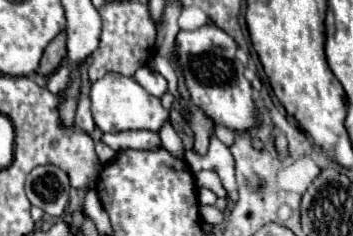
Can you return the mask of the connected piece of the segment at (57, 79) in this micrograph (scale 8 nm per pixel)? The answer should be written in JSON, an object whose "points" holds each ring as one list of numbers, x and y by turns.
{"points":[[67,63,63,64,55,74,49,76,47,80,47,88,53,92,53,94,59,94,62,90,65,89,69,82,69,72,73,70,75,64]]}

